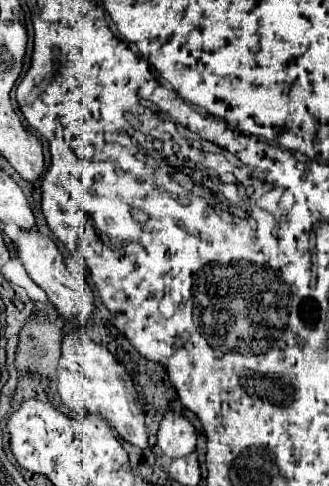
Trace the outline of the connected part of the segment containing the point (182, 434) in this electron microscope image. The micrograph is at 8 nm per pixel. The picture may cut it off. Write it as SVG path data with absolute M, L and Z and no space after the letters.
M167 412L163 416L157 432L157 444L167 458L175 460L195 452L195 440L195 428L185 416L175 412Z

